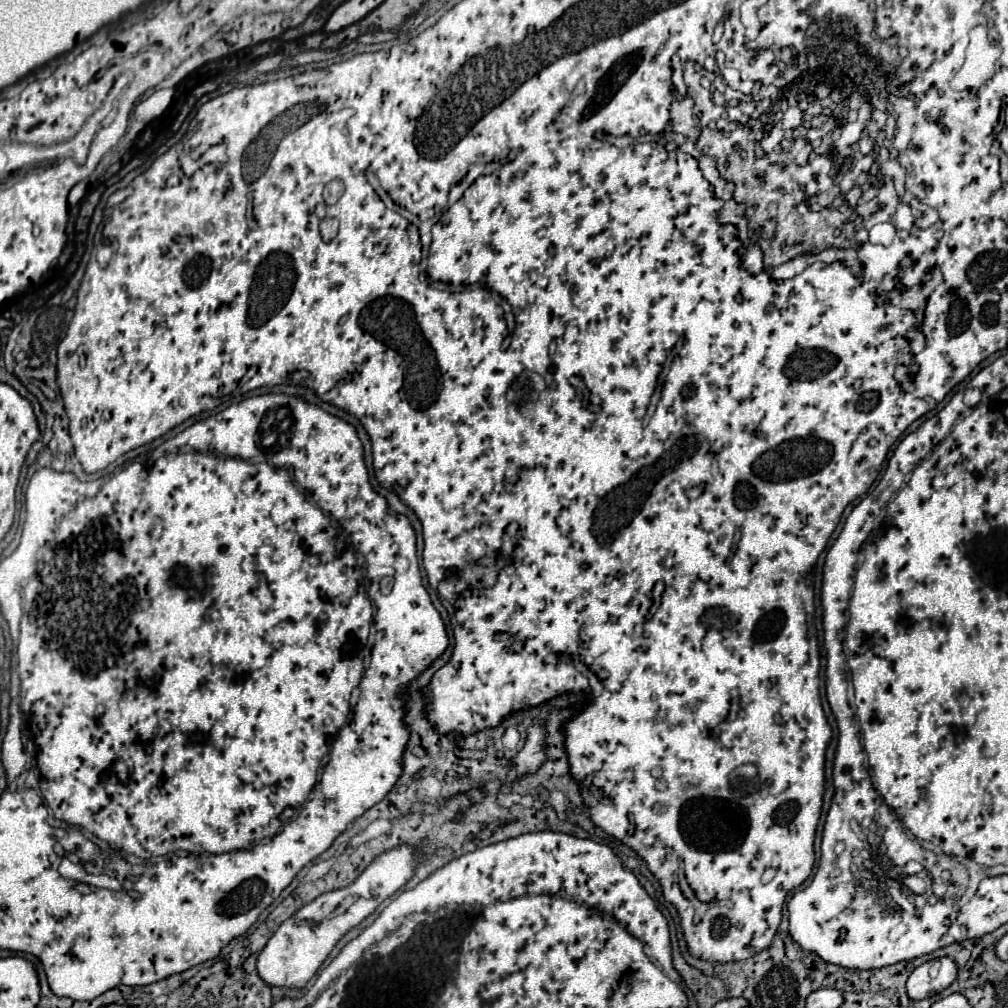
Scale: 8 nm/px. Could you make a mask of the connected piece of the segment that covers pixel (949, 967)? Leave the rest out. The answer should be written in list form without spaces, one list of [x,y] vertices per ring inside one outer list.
[[[950,957],[928,961],[914,969],[906,981],[906,991],[910,999],[926,999],[942,993],[958,975],[958,967]]]

